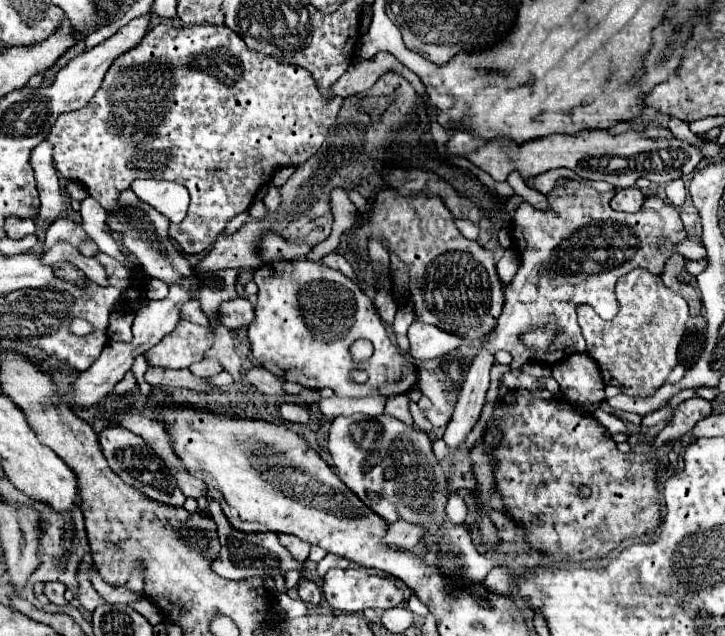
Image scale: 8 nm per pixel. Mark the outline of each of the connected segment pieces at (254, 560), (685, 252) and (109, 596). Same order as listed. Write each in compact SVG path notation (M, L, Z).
M208 500L208 510L212 512L212 518L218 526L218 538L222 544L222 550L218 554L218 558L212 562L212 570L226 578L226 580L242 580L242 578L252 578L252 576L284 576L290 570L300 570L304 572L304 564L296 562L292 558L292 554L278 542L278 534L276 532L264 532L264 534L244 534L238 532L230 526L230 522L226 520L220 504L216 500Z
M692 240L682 242L682 246L666 246L666 242L662 242L662 252L678 252L686 260L704 260L704 262L708 262L706 250L704 248L694 248Z
M92 570L88 578L90 578L94 590L96 590L108 604L118 604L118 602L132 604L132 602L144 598L144 592L132 592L132 590L126 588L126 586L110 586L110 584L106 584L96 570Z

